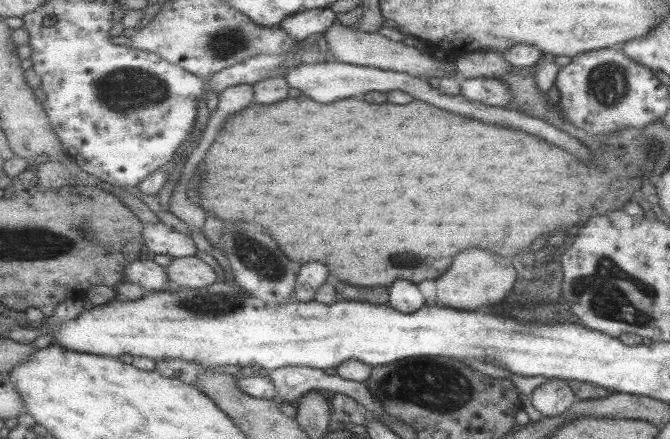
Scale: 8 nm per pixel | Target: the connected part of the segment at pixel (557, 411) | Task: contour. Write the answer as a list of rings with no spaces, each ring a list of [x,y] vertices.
[[[558,378],[547,379],[535,389],[528,390],[528,395],[533,408],[543,417],[559,416],[577,400],[568,383]]]

